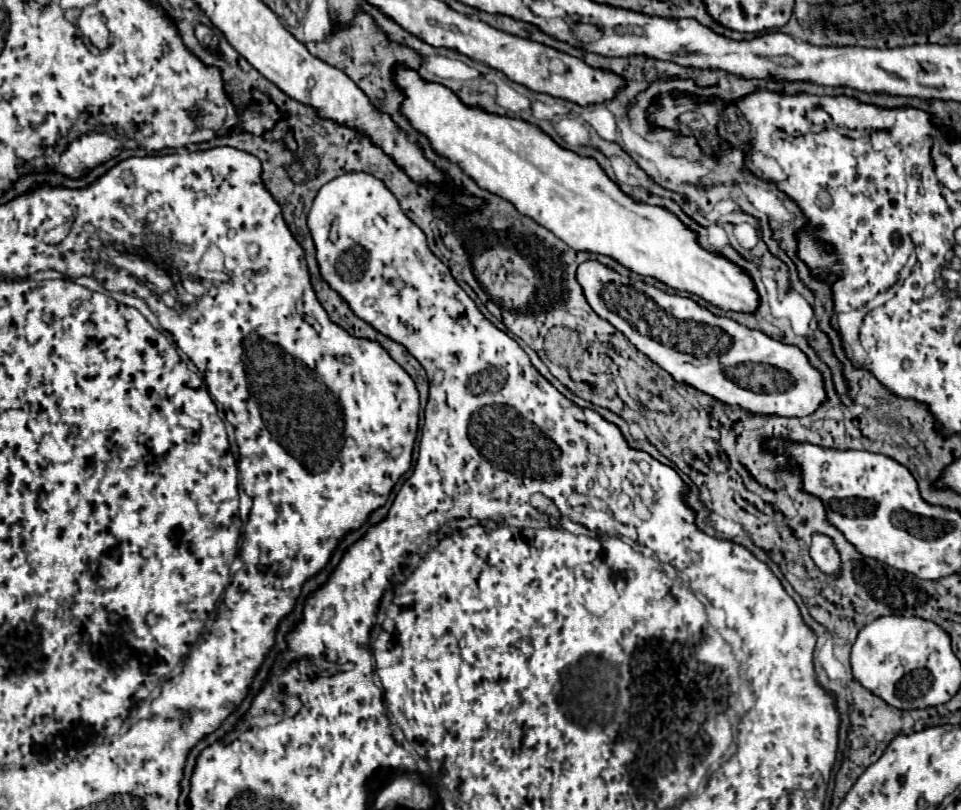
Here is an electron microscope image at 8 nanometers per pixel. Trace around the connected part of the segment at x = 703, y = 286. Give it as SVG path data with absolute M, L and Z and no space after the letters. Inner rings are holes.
M398 69L396 85L404 89L406 97L402 103L402 113L414 129L418 129L430 139L438 155L458 163L470 177L476 179L482 189L488 189L490 193L508 199L522 215L532 217L536 223L560 237L568 247L608 255L638 275L648 275L678 291L694 293L720 309L752 313L758 307L758 293L754 291L754 283L748 275L744 275L736 265L732 265L724 257L704 251L696 243L696 235L688 231L672 213L660 207L640 205L626 197L618 189L618 185L606 177L606 173L598 167L594 159L584 159L574 151L558 147L546 133L542 133L530 123L490 115L480 109L470 109L462 105L450 89L436 83L426 83L414 71Z

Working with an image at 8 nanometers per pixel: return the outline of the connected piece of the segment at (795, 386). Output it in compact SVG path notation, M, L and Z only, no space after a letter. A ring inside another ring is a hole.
M596 259L580 263L576 269L576 279L592 311L600 319L614 325L640 353L644 353L650 361L668 371L678 383L686 383L696 391L702 391L726 405L738 405L756 415L804 417L814 413L818 405L826 399L820 373L808 363L806 355L794 345L780 343L764 335L762 331L754 331L736 323L734 319L718 317L706 307L700 307L690 297L670 295L644 281L632 281L630 277L616 273L614 269L602 265Z

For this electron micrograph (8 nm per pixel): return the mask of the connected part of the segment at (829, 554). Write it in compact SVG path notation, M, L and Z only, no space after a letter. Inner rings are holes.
M814 535L812 537L812 547L810 547L810 557L816 563L816 567L830 577L840 577L840 557L838 551L834 549L832 541L826 535Z

